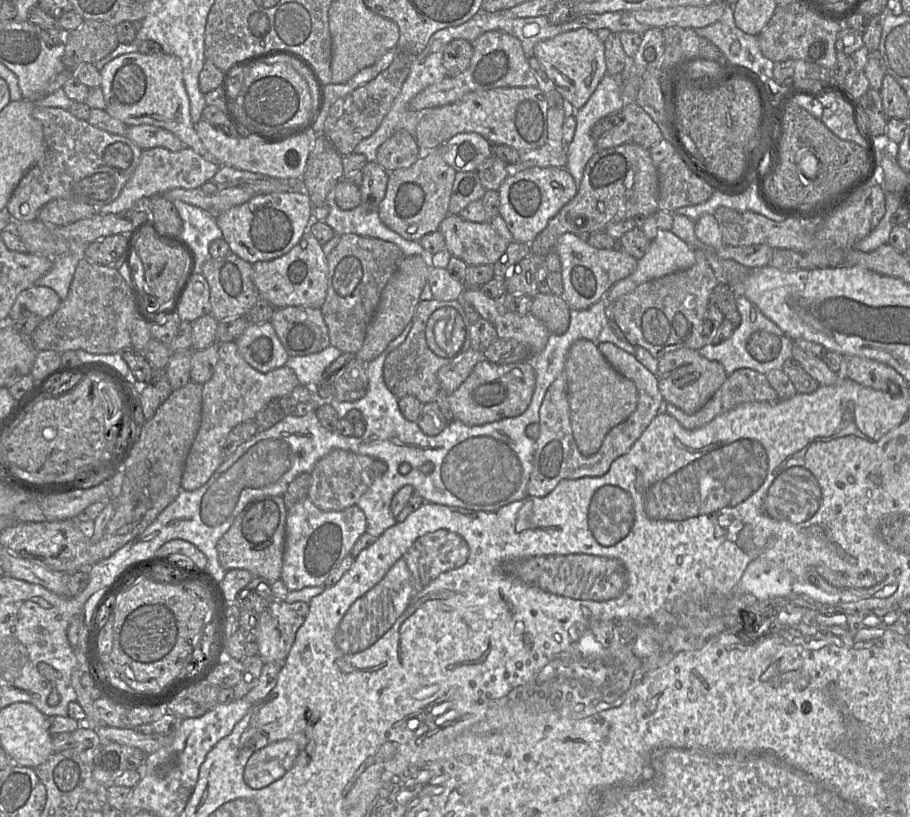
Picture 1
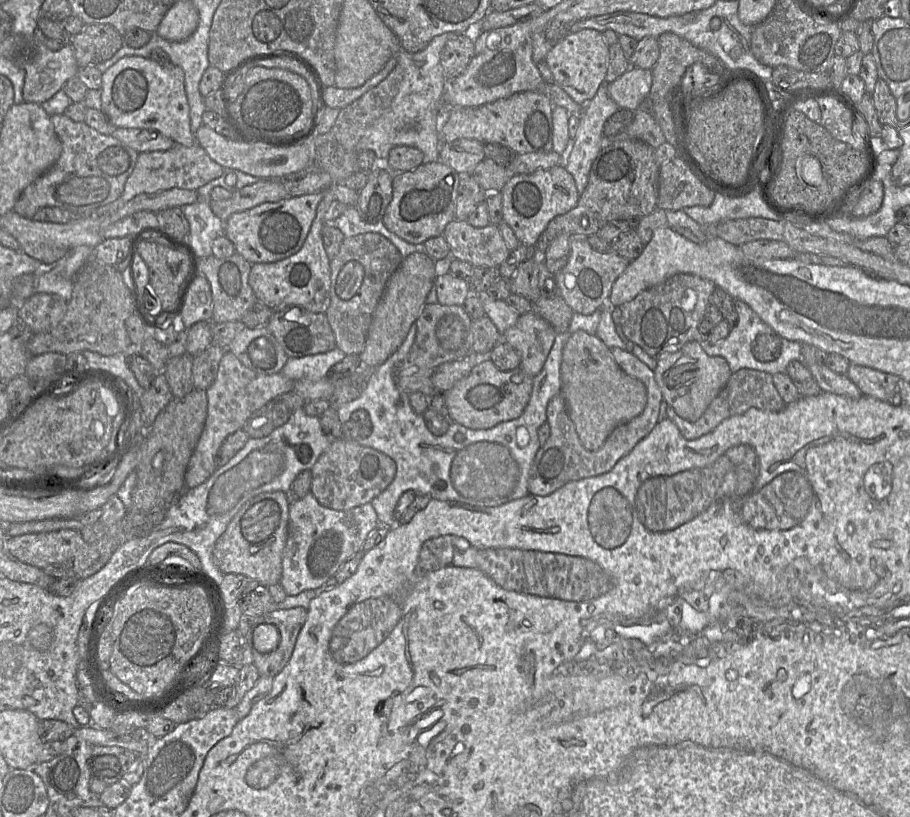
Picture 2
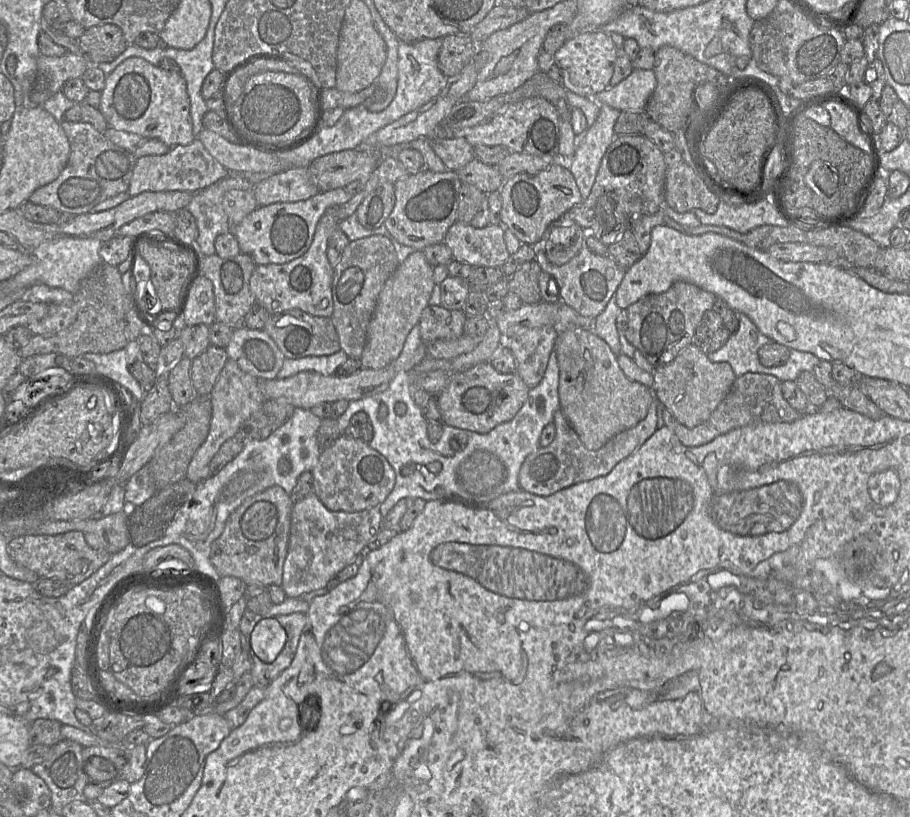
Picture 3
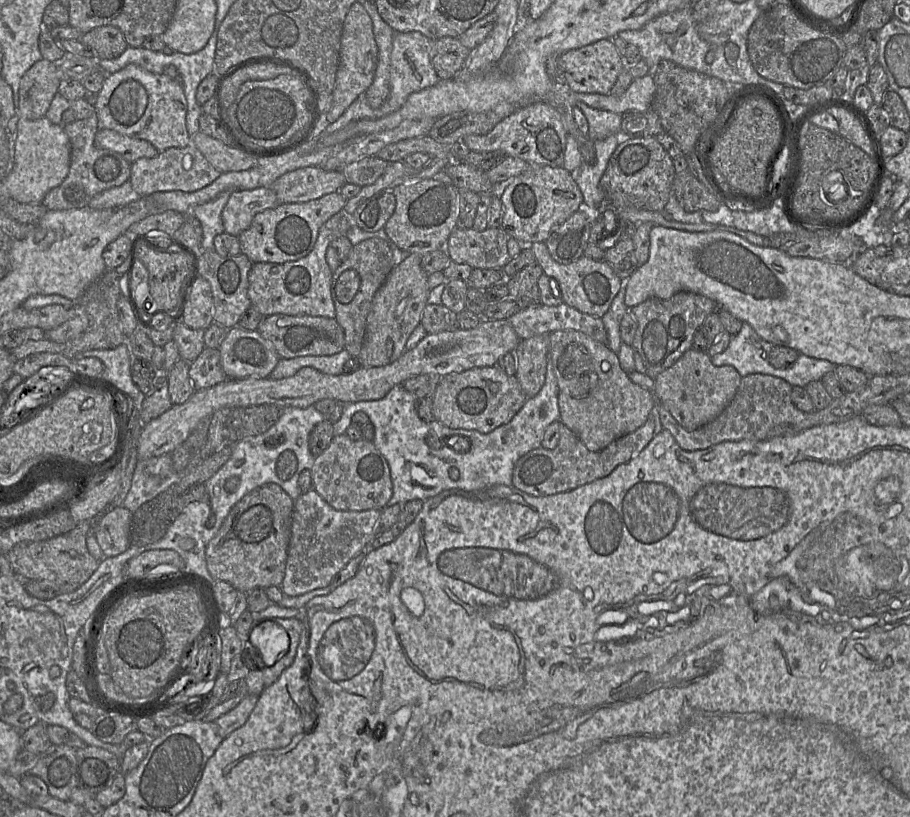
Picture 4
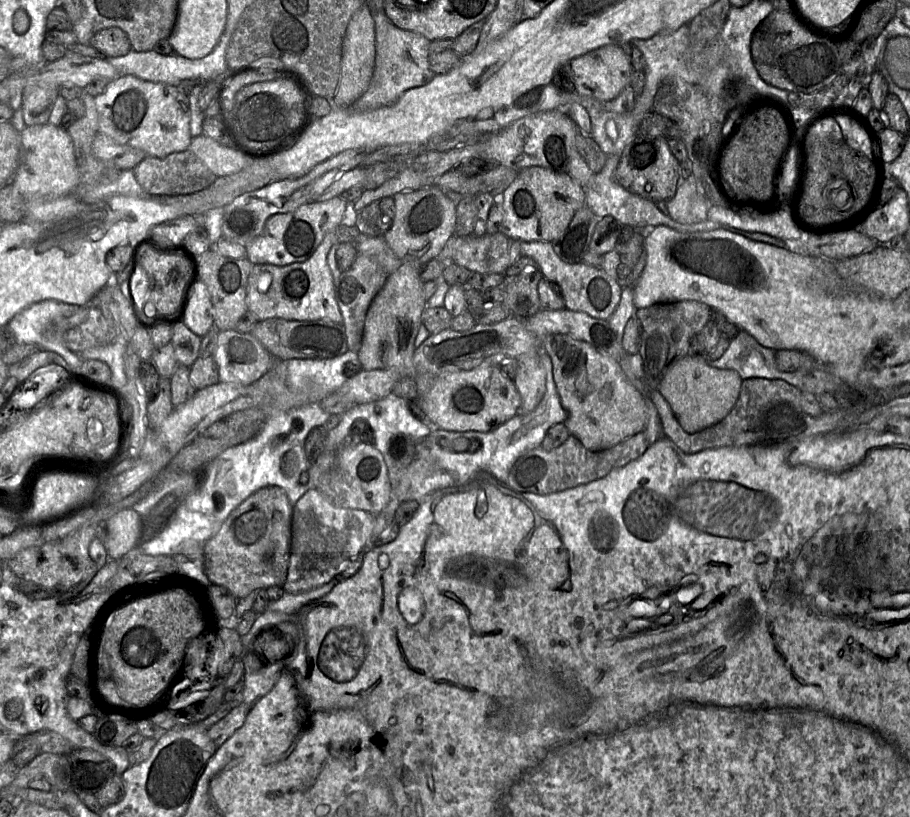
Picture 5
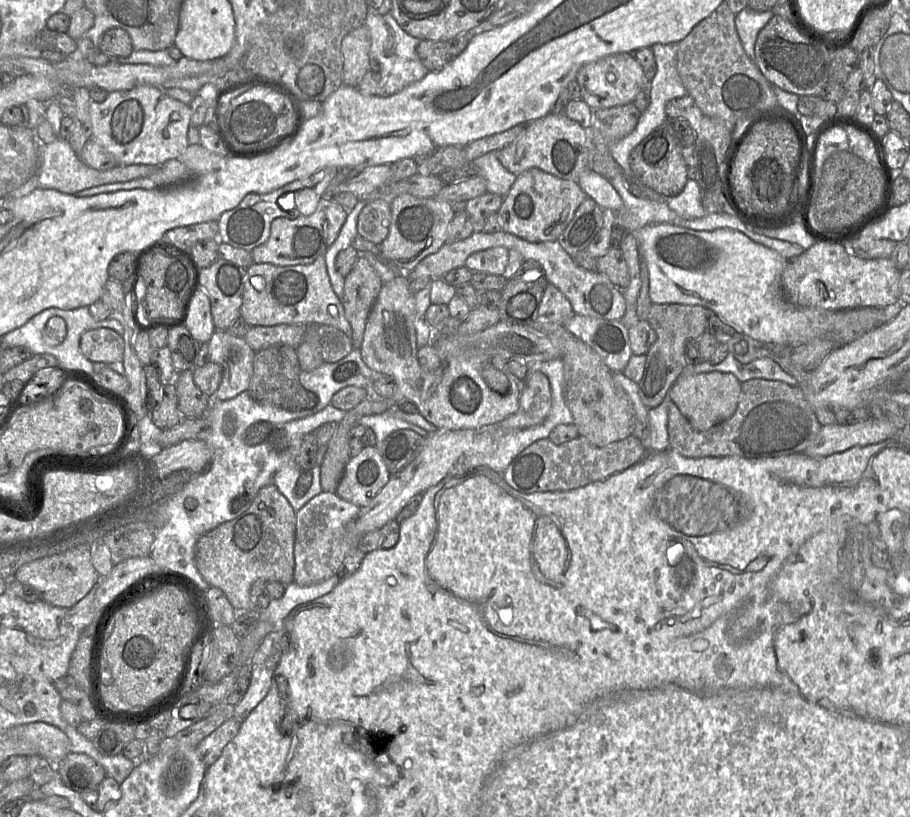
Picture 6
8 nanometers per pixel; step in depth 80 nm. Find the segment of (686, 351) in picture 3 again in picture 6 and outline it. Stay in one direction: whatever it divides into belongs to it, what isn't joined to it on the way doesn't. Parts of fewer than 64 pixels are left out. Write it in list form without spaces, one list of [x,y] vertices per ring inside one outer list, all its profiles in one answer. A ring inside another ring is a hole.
[[[706,372],[699,374],[680,374],[668,392],[670,400],[679,408],[690,424],[698,431],[708,430],[730,418],[737,409],[741,382],[732,374],[725,372]]]

